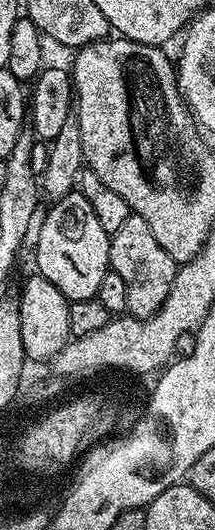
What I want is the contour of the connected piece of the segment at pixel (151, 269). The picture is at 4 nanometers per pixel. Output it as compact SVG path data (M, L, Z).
M131 213L129 219L113 234L110 234L111 246L109 247L109 268L121 275L125 283L125 291L129 294L127 313L132 317L151 317L165 303L169 295L169 287L173 287L173 279L177 263L163 250L161 243L153 235L149 223L141 219L141 215Z

